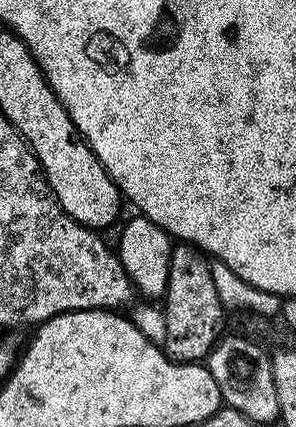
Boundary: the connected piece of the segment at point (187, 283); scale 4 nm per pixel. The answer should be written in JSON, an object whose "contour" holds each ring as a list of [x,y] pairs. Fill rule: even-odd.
{"contour":[[[176,242],[169,261],[169,285],[163,307],[163,339],[161,346],[177,363],[206,360],[224,334],[225,308],[214,285],[212,260],[192,243]]]}

